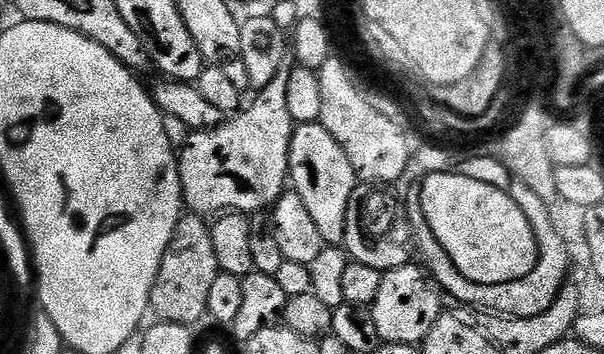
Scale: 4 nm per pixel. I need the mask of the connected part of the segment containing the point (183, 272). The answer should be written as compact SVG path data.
M183 215L168 243L168 251L164 251L156 283L150 292L149 312L153 316L155 313L159 322L194 327L201 317L207 316L208 294L220 270L216 263L216 251L212 248L210 225L202 221L205 220L198 215Z

